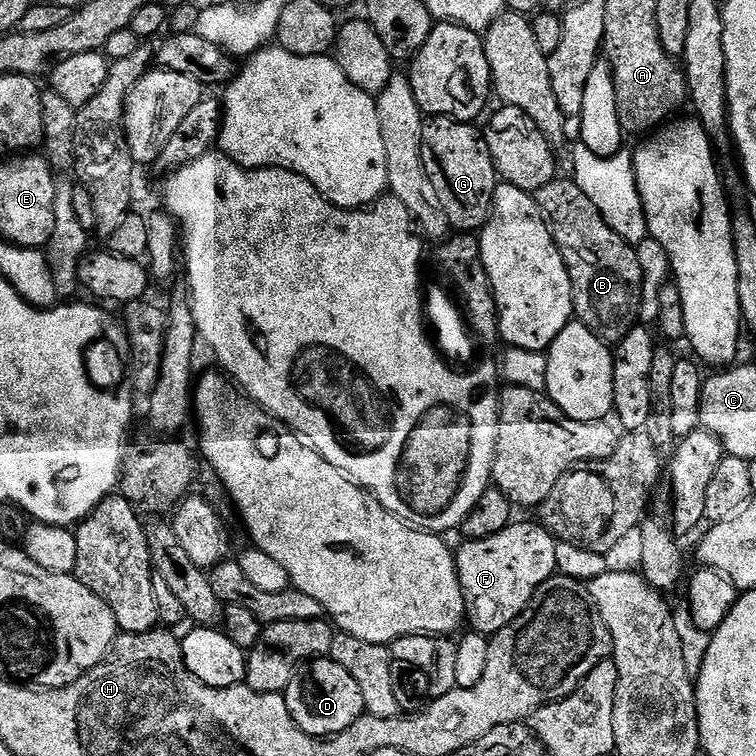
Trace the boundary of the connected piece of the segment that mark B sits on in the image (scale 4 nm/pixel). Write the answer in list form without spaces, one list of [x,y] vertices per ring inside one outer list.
[[[557,178],[551,180],[544,188],[539,188],[534,194],[536,205],[558,246],[564,259],[566,270],[572,283],[572,311],[575,319],[585,324],[593,334],[609,346],[619,344],[632,328],[637,327],[640,319],[640,303],[642,302],[642,268],[638,266],[638,254],[635,247],[628,244],[602,218],[598,206],[582,194],[575,179]]]

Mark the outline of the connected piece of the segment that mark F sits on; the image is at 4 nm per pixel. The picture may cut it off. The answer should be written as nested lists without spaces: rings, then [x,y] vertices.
[[[513,522],[506,530],[494,534],[490,538],[481,540],[464,540],[461,548],[455,549],[456,573],[460,579],[460,589],[464,599],[464,615],[471,631],[480,633],[481,636],[493,637],[501,632],[526,606],[535,598],[538,586],[542,586],[557,575],[556,571],[556,546],[557,539],[544,529],[539,522],[533,524],[519,524]]]

